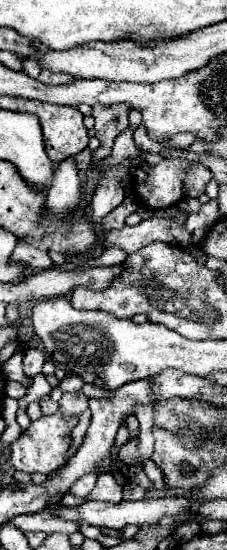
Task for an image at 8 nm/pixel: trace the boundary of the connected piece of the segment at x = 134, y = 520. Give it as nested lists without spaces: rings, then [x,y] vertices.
[[[164,496],[164,498],[156,498],[156,500],[150,500],[150,498],[144,498],[144,500],[138,500],[138,502],[118,502],[118,504],[112,504],[112,502],[84,502],[80,506],[74,506],[74,508],[50,508],[50,512],[62,520],[72,520],[76,522],[78,526],[82,524],[90,524],[90,526],[98,526],[98,528],[112,528],[112,530],[122,530],[124,526],[128,524],[134,524],[134,526],[142,526],[142,524],[156,524],[164,514],[176,514],[180,512],[180,508],[188,508],[188,500],[184,498],[176,498],[176,496]]]

